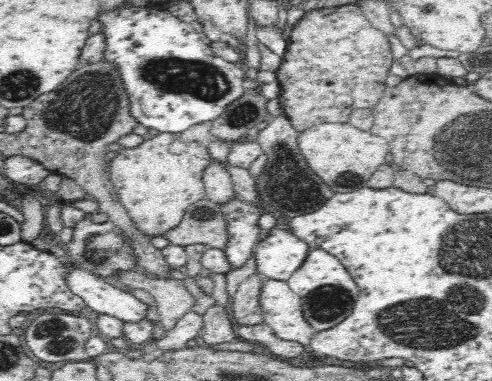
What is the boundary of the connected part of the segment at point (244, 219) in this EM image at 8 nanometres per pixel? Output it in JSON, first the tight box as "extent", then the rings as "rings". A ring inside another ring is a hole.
{"extent":[220,199,263,269],"rings":[[[235,199],[229,203],[220,204],[226,219],[228,241],[224,253],[231,265],[231,269],[242,267],[258,245],[258,219],[263,214],[262,209],[242,203]]]}

